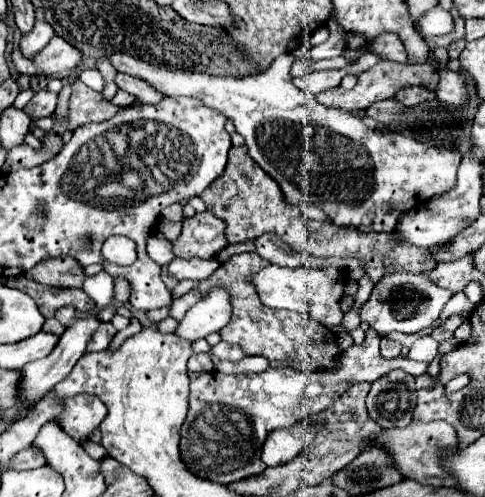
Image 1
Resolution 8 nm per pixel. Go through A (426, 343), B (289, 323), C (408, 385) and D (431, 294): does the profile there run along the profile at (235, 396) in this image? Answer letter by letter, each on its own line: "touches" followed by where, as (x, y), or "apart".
A: touches (417, 361)
B: touches (326, 371)
C: touches (395, 369)
D: touches (375, 330)

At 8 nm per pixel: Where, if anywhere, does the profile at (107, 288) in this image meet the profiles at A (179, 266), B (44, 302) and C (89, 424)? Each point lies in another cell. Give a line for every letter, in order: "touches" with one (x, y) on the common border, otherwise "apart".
A: apart
B: touches (89, 297)
C: apart

